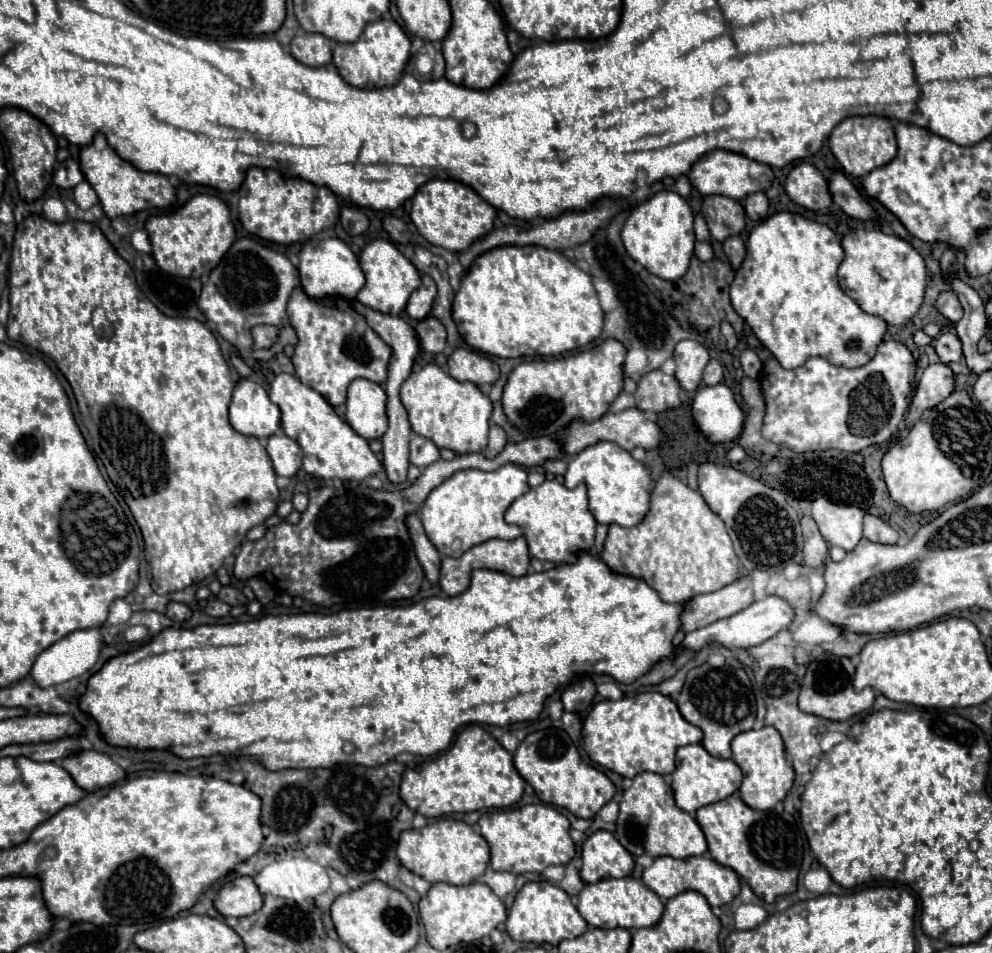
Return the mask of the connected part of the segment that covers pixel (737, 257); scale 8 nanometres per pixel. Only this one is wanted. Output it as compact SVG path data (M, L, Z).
M729 237L723 241L723 251L731 263L733 269L739 269L739 265L743 263L743 257L747 255L745 251L745 243L741 241L741 237Z

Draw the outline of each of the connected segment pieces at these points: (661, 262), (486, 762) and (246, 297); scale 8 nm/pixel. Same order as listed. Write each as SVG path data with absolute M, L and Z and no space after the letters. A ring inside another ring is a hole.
M661 191L629 213L621 231L621 239L631 259L641 263L649 273L669 281L679 279L687 273L689 261L693 257L693 211L679 193Z
M467 725L449 751L415 769L407 769L401 779L401 799L411 811L427 819L449 813L511 807L521 799L523 789L525 781L513 765L513 755L479 725Z
M245 237L235 241L221 263L211 271L209 281L203 285L199 309L209 321L217 325L219 335L227 339L241 357L271 359L279 351L283 351L287 343L297 343L297 333L287 317L287 301L297 285L297 269L285 255ZM255 325L275 325L279 329L279 337L269 349L255 349L251 339L251 329Z

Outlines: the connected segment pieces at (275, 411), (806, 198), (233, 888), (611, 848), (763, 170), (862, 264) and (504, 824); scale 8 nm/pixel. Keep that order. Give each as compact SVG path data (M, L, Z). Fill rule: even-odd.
M239 379L237 385L235 385L235 391L233 391L231 405L229 405L229 421L231 421L233 429L243 433L243 435L253 435L257 439L267 439L267 437L279 433L281 411L275 403L271 403L267 391L261 385L257 385L251 379Z
M797 163L785 181L785 191L793 203L799 203L811 211L829 213L831 195L827 191L827 179L811 163Z
M237 877L227 883L215 901L215 909L223 917L247 917L263 907L263 895L259 893L251 877Z
M595 831L583 843L581 859L581 879L585 883L597 883L607 877L629 877L635 867L631 853L609 831Z
M711 151L703 155L689 171L689 181L691 185L701 193L701 195L725 195L731 199L743 199L749 193L755 191L765 191L773 183L773 171L769 165L757 163L745 155L729 153L729 151Z
M855 229L849 231L843 237L843 249L845 249L845 259L841 261L837 269L837 279L845 295L849 295L865 313L877 315L887 321L887 325L905 325L923 305L923 295L925 295L925 281L927 281L927 269L923 257L903 239L883 233L881 229Z
M523 805L503 811L489 811L479 819L481 835L491 847L491 867L509 873L543 873L549 865L567 865L575 857L575 843L569 837L569 821L551 805Z

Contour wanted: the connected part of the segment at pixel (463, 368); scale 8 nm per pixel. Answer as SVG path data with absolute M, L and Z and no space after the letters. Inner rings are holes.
M455 349L447 365L451 377L455 377L457 381L469 381L477 387L493 385L499 379L499 365L475 351Z

